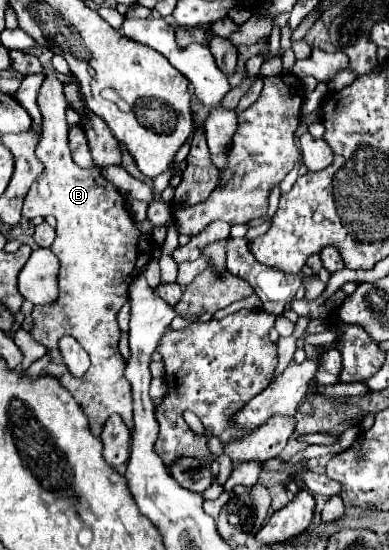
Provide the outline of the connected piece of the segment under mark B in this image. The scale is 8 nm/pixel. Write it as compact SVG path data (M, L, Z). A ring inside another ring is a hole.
M48 69L36 99L42 113L42 135L36 145L36 157L44 163L44 171L30 187L22 207L22 216L28 220L43 213L52 213L56 217L56 239L50 249L60 259L58 301L46 307L34 307L32 313L32 337L40 341L48 353L30 365L26 375L30 379L40 375L58 379L86 413L90 433L98 437L100 425L104 425L112 413L118 413L132 429L130 383L124 379L126 361L118 351L120 327L116 323L116 313L128 297L130 281L144 271L150 261L150 227L154 225L150 221L132 221L126 209L126 197L122 197L114 185L100 175L98 167L76 167L68 147L68 101L62 89L64 85L58 81L56 71ZM62 335L74 335L92 361L88 373L80 379L72 377L60 359L58 339Z

